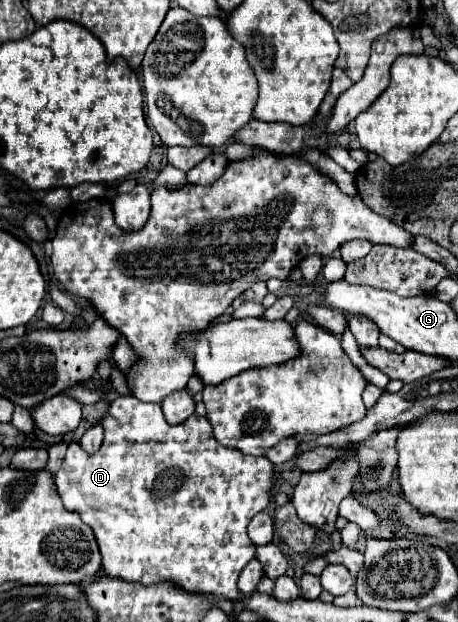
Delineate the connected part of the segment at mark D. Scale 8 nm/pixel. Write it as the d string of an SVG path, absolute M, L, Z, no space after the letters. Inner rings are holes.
M124 395L124 397L118 397L116 401L112 401L102 420L104 439L98 453L90 455L82 449L79 442L72 441L68 445L60 471L54 475L64 507L76 509L80 513L82 521L92 527L92 531L98 539L100 553L102 553L102 569L112 577L122 577L126 581L138 581L142 585L152 585L152 583L170 579L190 591L206 591L206 593L222 595L226 599L238 599L238 595L240 595L240 591L236 587L238 573L244 569L246 561L254 559L254 543L248 539L246 527L248 527L250 519L258 511L262 511L270 501L270 491L274 487L274 465L266 457L254 457L254 455L246 455L238 449L218 445L212 435L212 425L206 417L192 415L188 421L184 421L180 425L170 425L170 423L166 423L166 419L162 415L160 405L146 405L142 401L134 401L134 397L130 397L130 395Z

